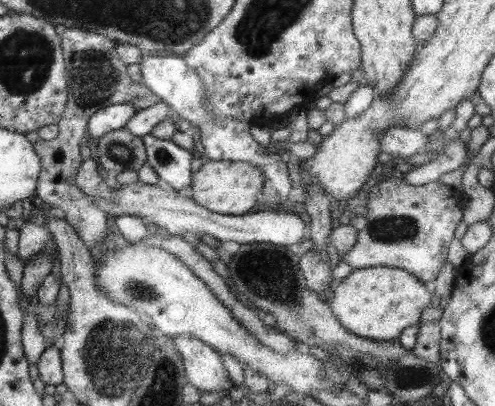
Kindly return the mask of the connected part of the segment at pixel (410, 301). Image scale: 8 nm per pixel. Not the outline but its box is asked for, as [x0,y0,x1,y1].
[329,267,431,341]

